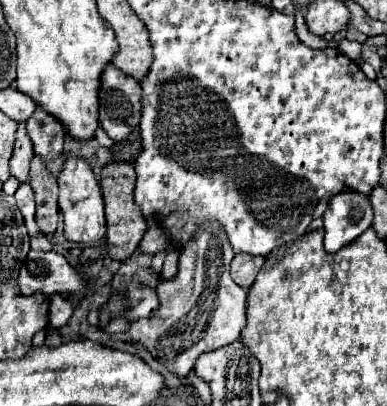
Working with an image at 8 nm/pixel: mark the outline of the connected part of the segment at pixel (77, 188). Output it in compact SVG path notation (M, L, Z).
M66 158L64 170L58 176L58 186L60 186L60 210L64 214L64 236L70 242L80 242L80 244L96 244L106 236L106 218L104 218L104 202L102 202L102 192L100 186L88 166L86 160L82 158Z

